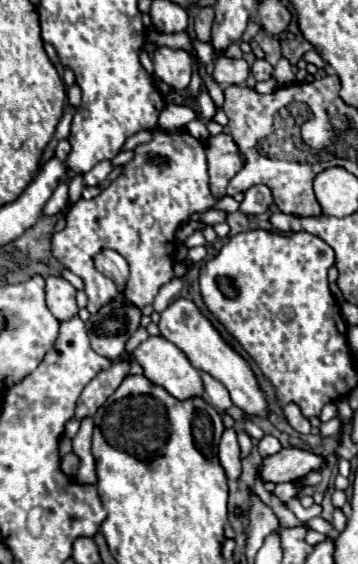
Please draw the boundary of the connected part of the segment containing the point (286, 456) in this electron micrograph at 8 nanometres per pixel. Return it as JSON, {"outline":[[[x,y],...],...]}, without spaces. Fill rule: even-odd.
{"outline":[[[283,448],[279,450],[279,454],[263,458],[259,466],[259,476],[263,482],[273,482],[273,484],[293,482],[295,478],[301,478],[311,470],[319,470],[323,464],[325,464],[323,456],[299,448]]]}

